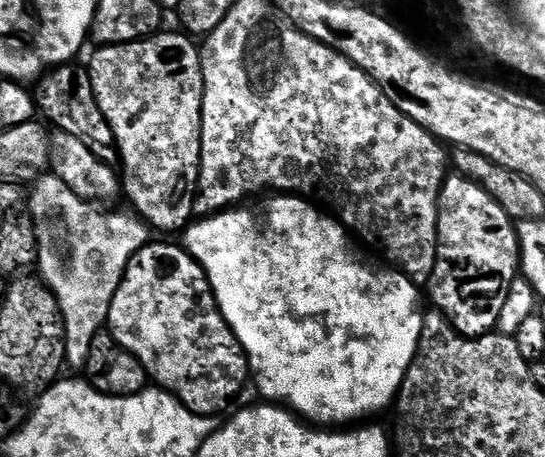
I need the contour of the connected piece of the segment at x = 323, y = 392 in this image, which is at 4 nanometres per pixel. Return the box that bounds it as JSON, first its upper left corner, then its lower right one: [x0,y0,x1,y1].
[183,196,426,416]

